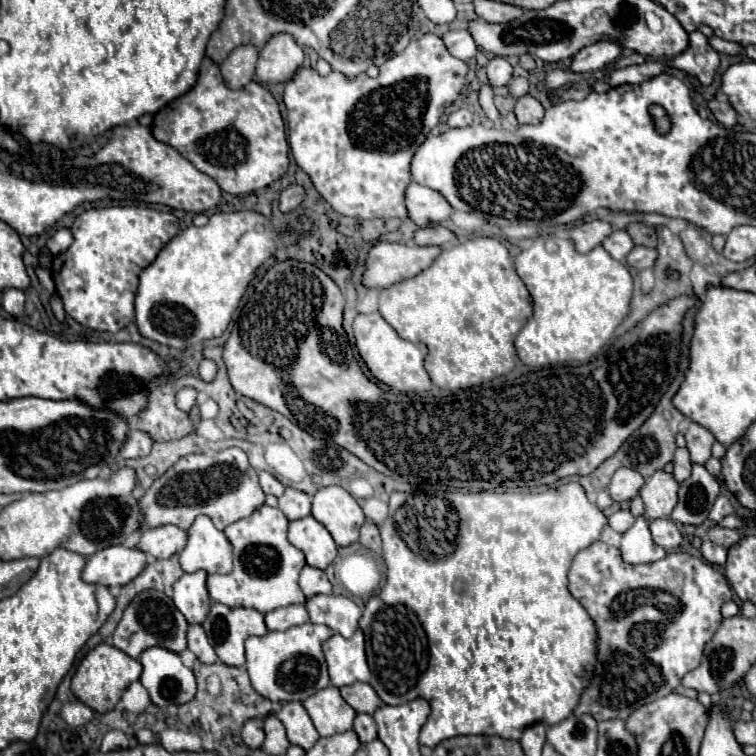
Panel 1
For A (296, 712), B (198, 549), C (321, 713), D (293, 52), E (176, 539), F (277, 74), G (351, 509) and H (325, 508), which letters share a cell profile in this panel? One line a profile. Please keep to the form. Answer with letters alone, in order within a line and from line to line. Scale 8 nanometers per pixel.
A
B
C
D F
E
G H

